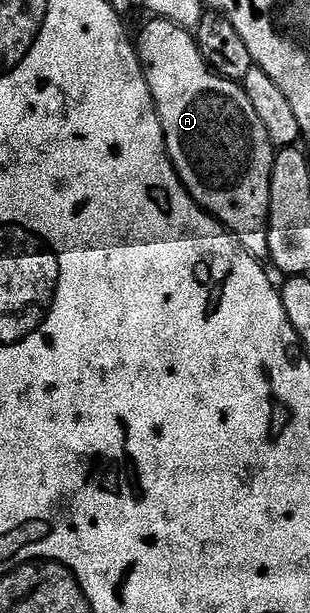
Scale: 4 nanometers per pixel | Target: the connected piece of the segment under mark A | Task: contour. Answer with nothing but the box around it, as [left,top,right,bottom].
[136,19,276,258]

